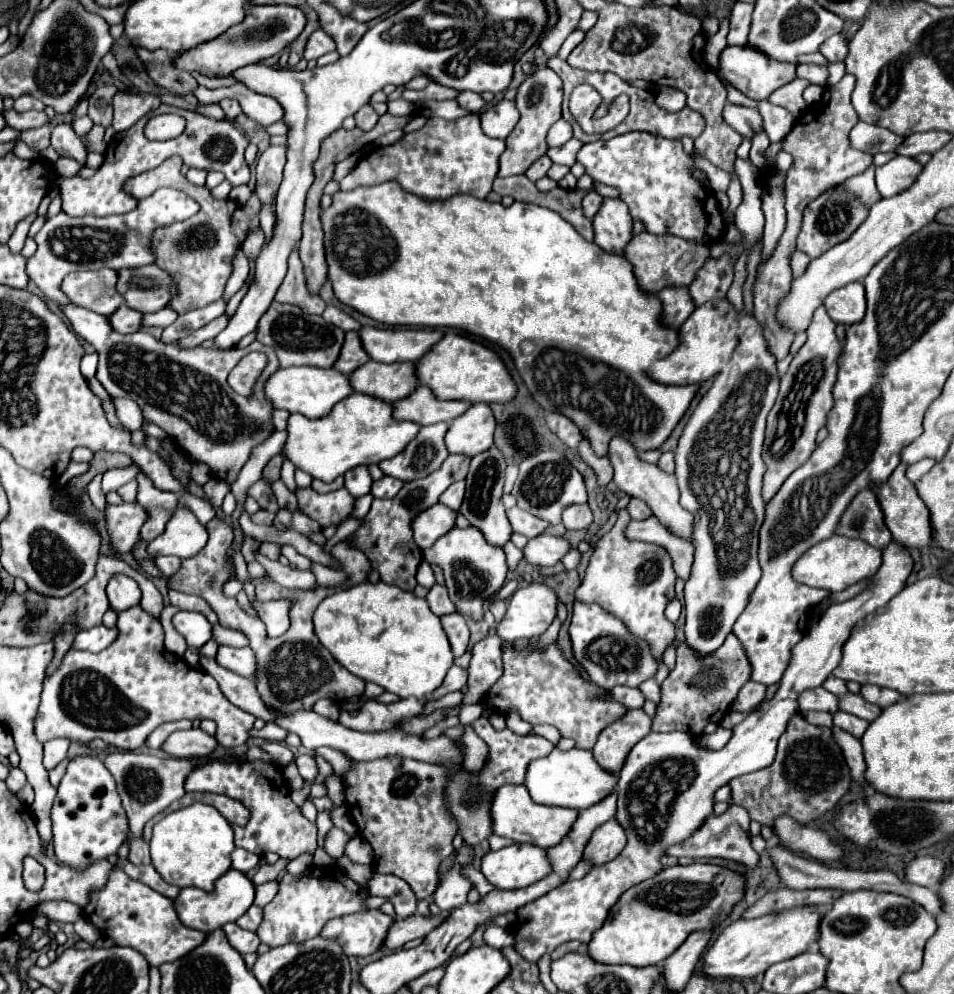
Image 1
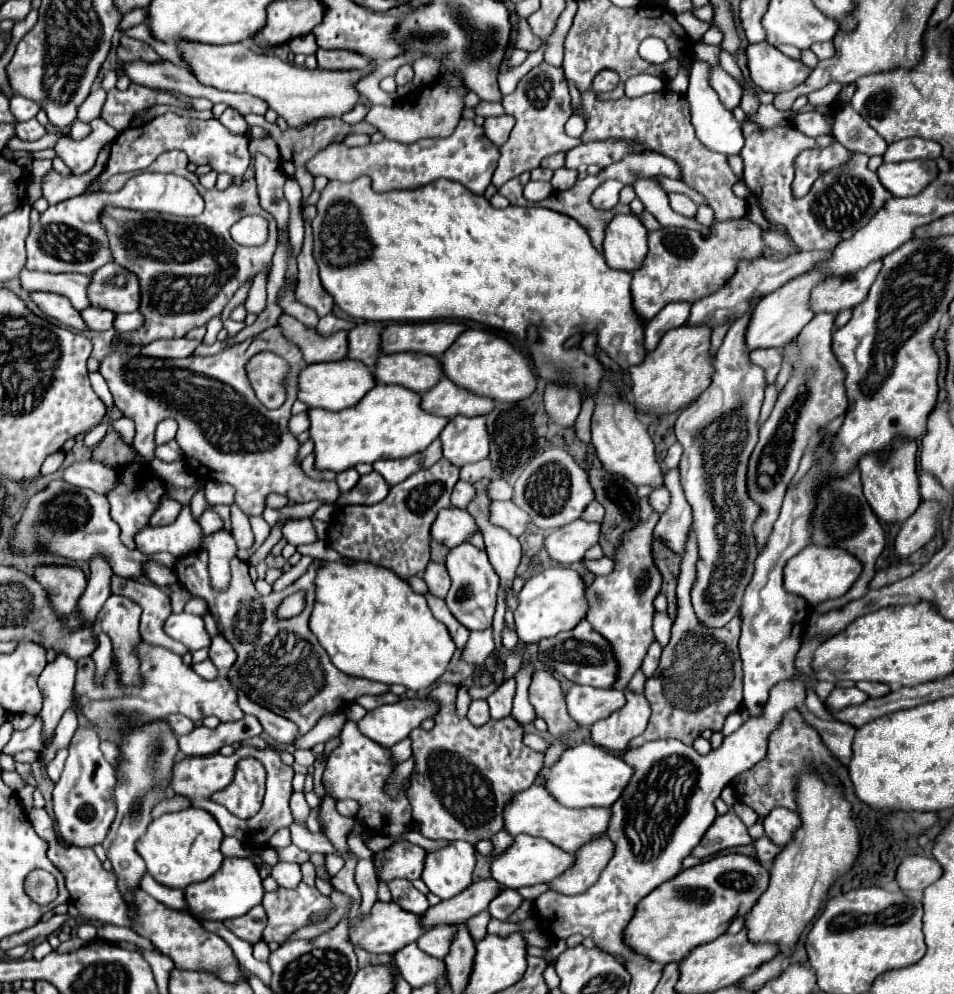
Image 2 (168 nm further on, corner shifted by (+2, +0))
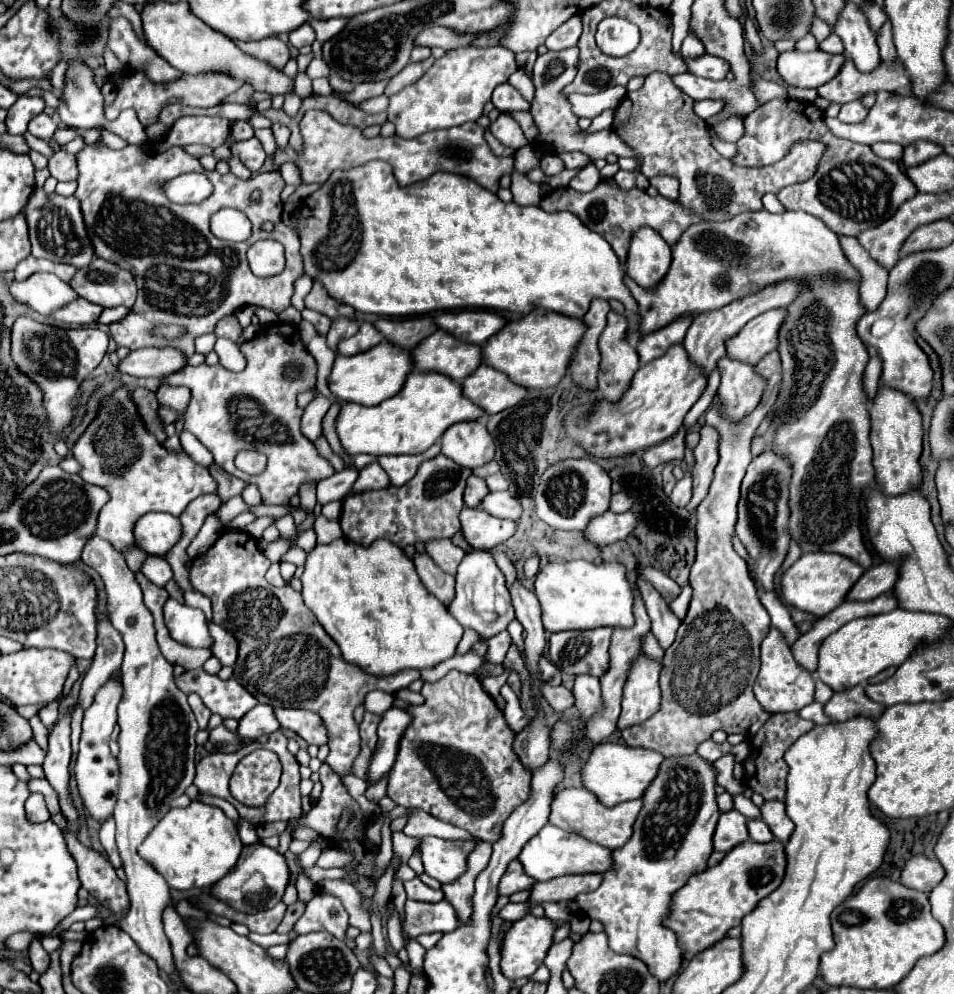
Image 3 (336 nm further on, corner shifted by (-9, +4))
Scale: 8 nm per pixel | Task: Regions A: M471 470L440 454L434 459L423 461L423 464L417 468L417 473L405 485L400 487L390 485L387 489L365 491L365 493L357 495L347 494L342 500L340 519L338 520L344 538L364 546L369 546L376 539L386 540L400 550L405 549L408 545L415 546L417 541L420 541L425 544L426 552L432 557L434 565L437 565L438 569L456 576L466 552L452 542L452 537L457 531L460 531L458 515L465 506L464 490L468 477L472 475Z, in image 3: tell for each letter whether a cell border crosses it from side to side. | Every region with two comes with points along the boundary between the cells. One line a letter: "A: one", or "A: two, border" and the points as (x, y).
A: two, border (451, 538), (433, 539), (425, 544)

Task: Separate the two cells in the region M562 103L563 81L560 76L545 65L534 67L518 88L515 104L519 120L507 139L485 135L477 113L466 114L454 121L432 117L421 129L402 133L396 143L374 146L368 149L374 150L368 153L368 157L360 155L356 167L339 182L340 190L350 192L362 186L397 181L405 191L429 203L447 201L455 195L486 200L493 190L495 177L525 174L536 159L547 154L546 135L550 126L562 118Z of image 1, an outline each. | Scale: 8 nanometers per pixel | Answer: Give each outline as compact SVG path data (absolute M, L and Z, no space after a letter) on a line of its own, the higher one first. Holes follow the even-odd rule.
M545 65L534 67L533 72L526 76L518 88L515 104L519 112L516 126L505 139L506 149L499 157L498 177L511 177L525 174L528 167L547 154L548 144L546 135L550 126L562 118L561 105L563 103L563 81L557 73Z
M477 113L466 114L460 118L454 119L454 121L446 121L446 119L441 119L440 117L432 117L428 119L426 124L423 125L421 129L416 131L411 131L409 133L402 133L401 139L396 141L396 143L384 147L374 146L368 150L373 149L374 151L370 151L368 153L368 157L364 155L360 155L358 164L354 167L347 175L339 182L340 190L344 192L353 191L353 189L360 188L362 186L373 186L379 185L382 182L388 181L397 181L397 184L400 184L401 187L408 191L409 193L413 193L423 199L423 201L429 201L429 203L433 203L435 201L447 201L447 199L451 199L451 197L455 197L455 195L468 195L471 197L476 197L476 199L486 200L488 194L493 190L493 181L495 177L497 177L497 173L499 170L499 157L504 153L506 149L505 140L503 139L495 139L494 137L488 137L488 135L484 134L484 131L481 129L481 120Z

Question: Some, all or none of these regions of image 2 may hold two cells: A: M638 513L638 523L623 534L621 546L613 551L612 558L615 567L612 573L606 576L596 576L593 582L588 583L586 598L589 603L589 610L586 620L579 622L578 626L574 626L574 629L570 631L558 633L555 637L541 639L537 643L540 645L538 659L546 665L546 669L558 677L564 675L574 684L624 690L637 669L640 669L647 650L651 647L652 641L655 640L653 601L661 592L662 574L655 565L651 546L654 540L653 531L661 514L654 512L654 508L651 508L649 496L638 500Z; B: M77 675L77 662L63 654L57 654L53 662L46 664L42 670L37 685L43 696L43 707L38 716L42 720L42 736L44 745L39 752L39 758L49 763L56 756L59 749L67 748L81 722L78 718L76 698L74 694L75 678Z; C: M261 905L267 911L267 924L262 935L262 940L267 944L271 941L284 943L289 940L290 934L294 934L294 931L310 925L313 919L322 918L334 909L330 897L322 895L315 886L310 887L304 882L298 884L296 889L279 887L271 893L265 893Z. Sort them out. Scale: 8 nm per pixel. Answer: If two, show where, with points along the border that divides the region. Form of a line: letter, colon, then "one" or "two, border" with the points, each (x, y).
A: two, border (586, 619), (608, 642), (613, 656), (619, 665), (613, 687)
B: two, border (75, 705), (71, 705), (61, 715), (55, 727), (52, 740), (46, 747), (42, 759)
C: one

